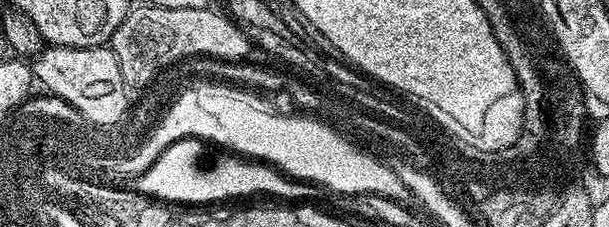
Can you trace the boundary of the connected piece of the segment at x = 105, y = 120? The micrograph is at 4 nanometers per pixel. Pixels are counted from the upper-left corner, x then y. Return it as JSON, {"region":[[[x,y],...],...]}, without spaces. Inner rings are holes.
{"region":[[[48,45],[39,53],[39,57],[34,59],[33,74],[39,82],[44,86],[48,95],[65,100],[77,112],[81,112],[83,118],[89,116],[97,116],[97,121],[101,125],[112,123],[115,119],[125,115],[127,112],[127,93],[129,87],[121,76],[121,64],[117,64],[117,56],[111,50],[110,45],[102,46],[78,46],[77,48],[69,48],[68,46]]]}

